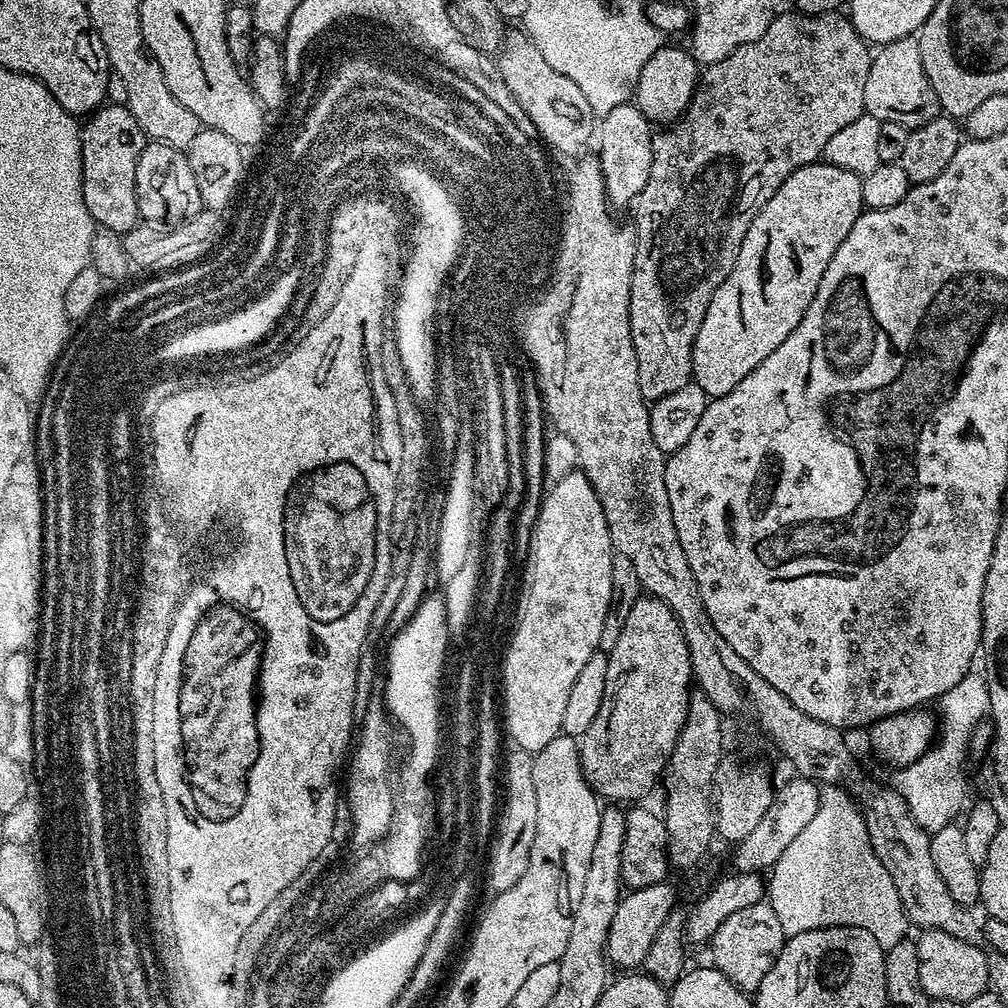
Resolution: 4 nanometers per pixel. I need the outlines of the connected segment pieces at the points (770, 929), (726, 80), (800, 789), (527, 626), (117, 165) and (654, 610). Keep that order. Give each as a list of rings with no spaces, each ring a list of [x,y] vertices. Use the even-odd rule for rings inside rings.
[[[759,904],[730,914],[712,935],[708,950],[713,967],[726,974],[744,992],[752,994],[761,985],[786,940],[787,936],[772,906]]]
[[[795,10],[773,15],[770,26],[766,26],[766,34],[762,38],[754,38],[754,42],[746,42],[746,46],[738,46],[722,62],[707,65],[699,73],[698,83],[688,109],[678,120],[672,121],[667,130],[660,130],[652,138],[652,161],[650,162],[650,178],[646,178],[646,186],[637,194],[634,201],[636,208],[636,228],[634,239],[634,270],[630,286],[630,334],[634,342],[634,354],[638,358],[638,390],[642,390],[645,401],[651,402],[666,394],[674,394],[674,390],[682,390],[692,380],[692,343],[698,334],[698,326],[702,326],[702,318],[706,314],[706,306],[710,306],[710,298],[714,298],[714,290],[730,274],[734,262],[738,258],[738,250],[742,246],[742,238],[746,238],[746,230],[750,230],[750,222],[754,222],[756,212],[766,206],[766,202],[798,170],[807,164],[817,163],[821,159],[826,142],[838,134],[845,126],[850,126],[854,118],[865,115],[864,91],[866,77],[870,75],[870,62],[873,53],[870,45],[854,30],[851,19],[840,12],[831,12],[821,16],[801,16]]]
[[[797,775],[795,779],[786,781],[781,788],[779,785],[772,797],[770,810],[762,814],[758,827],[735,845],[736,853],[732,856],[731,865],[735,871],[761,873],[763,870],[771,870],[778,858],[782,858],[782,850],[786,850],[786,846],[794,842],[794,837],[802,831],[802,826],[808,825],[810,818],[814,818],[814,814],[818,812],[821,785],[802,775]]]
[[[574,470],[547,490],[549,492],[545,494],[540,513],[536,516],[536,525],[532,528],[532,537],[528,540],[528,565],[524,568],[522,583],[526,619],[508,656],[508,713],[502,719],[507,739],[509,736],[517,749],[533,754],[540,752],[546,742],[561,735],[562,714],[570,698],[570,689],[574,687],[582,666],[590,662],[600,647],[602,622],[606,622],[606,614],[612,604],[610,570],[614,549],[604,507],[602,502],[598,502],[594,486],[583,472]]]
[[[105,103],[83,121],[80,141],[82,142],[82,198],[86,202],[86,210],[90,210],[92,219],[101,228],[109,228],[123,234],[137,227],[141,219],[136,193],[136,175],[138,158],[144,149],[146,137],[138,122],[134,122],[134,114],[130,114],[130,110],[125,105]]]
[[[641,595],[640,599],[630,606],[630,614],[626,614],[626,622],[622,626],[622,634],[618,634],[618,642],[614,650],[608,653],[608,665],[606,666],[606,694],[602,694],[602,710],[598,710],[598,715],[594,717],[594,722],[590,722],[590,730],[586,730],[584,736],[579,737],[578,747],[580,750],[580,765],[584,771],[584,777],[597,797],[608,799],[608,802],[620,802],[616,800],[632,800],[628,802],[640,802],[644,795],[651,790],[658,781],[665,775],[668,760],[674,750],[678,736],[682,732],[683,723],[686,722],[688,697],[694,691],[694,681],[692,678],[692,663],[690,662],[690,650],[686,646],[686,638],[682,634],[682,626],[678,626],[678,618],[670,610],[670,606],[663,604],[654,596]]]

